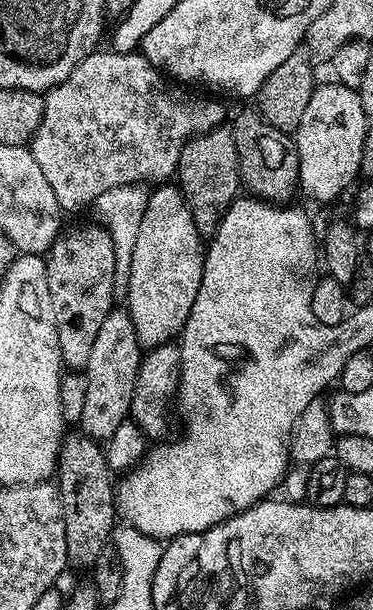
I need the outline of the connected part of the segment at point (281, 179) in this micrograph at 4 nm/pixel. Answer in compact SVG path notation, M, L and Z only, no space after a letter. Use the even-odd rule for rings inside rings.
M259 110L244 111L237 117L232 127L232 136L238 145L238 157L240 158L240 182L246 188L249 196L265 200L277 205L289 202L292 194L297 194L300 182L300 158L296 152L296 145L291 134L279 131L270 121L266 121Z

